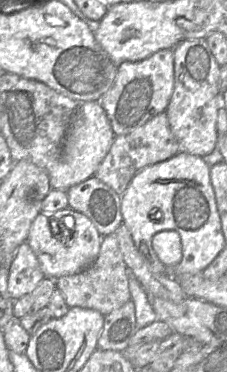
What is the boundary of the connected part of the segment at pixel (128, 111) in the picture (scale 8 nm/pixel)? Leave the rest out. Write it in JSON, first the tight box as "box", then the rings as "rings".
{"box":[101,48,174,135],"rings":[[[166,48],[140,61],[124,61],[112,87],[101,97],[115,135],[127,135],[166,111],[174,91],[174,51]]]}

